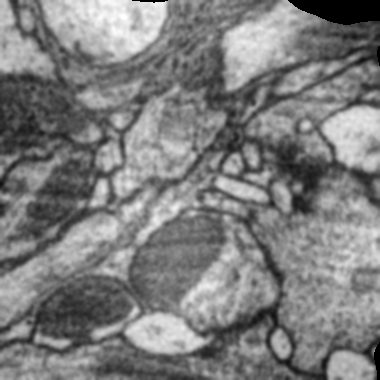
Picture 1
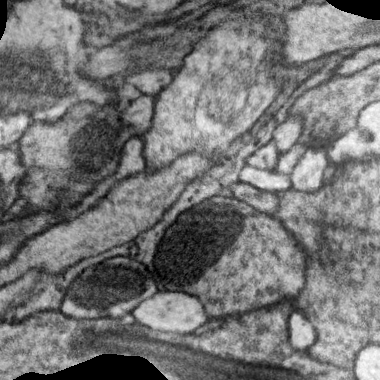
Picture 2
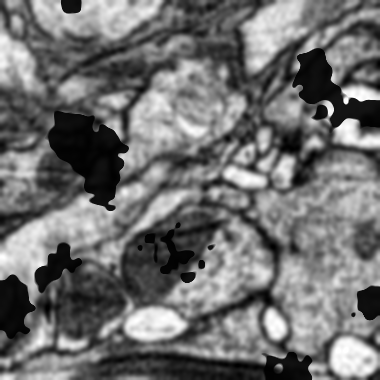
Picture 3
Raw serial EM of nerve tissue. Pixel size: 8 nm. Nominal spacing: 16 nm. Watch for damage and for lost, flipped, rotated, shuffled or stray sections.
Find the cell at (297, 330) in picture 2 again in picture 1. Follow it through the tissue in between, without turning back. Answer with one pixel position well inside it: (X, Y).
(279, 339)

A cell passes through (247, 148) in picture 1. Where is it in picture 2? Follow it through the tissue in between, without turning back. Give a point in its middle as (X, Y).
(288, 134)

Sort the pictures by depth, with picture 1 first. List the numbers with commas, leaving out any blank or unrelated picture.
1, 3, 2

